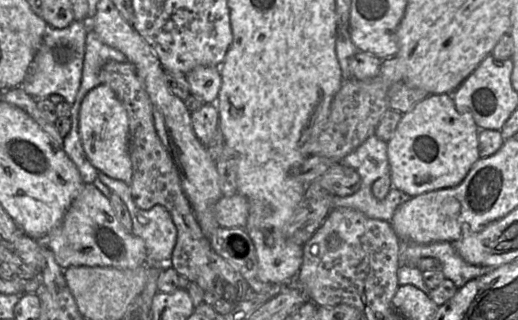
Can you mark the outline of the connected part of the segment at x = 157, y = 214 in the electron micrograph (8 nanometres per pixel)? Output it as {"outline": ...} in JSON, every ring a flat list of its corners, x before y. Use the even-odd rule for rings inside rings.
{"outline":[[98,172,98,178,126,205,132,218,133,235,145,242,145,265,167,264,177,241,177,229,170,213,161,205,155,205,150,210,142,210,135,204,128,184,110,178,102,172]]}

